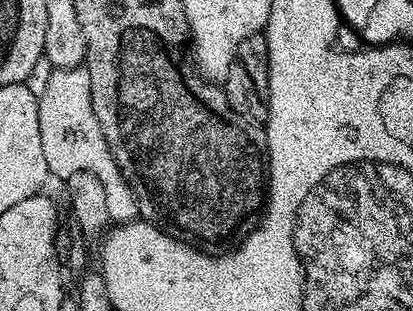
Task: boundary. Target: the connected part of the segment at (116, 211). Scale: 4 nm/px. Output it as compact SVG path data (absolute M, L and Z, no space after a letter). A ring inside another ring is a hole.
M87 67L53 69L45 93L37 97L38 128L41 135L42 154L45 155L49 173L56 179L67 180L70 174L94 174L101 182L106 195L107 214L116 224L128 223L139 217L136 196L126 182L124 173L114 162L106 146L98 118L90 102L90 76Z

